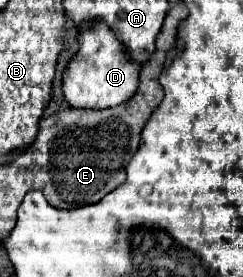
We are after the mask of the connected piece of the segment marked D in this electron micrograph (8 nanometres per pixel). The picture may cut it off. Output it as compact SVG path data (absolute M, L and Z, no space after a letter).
M102 20L76 28L78 50L62 74L62 92L72 108L112 108L134 96L138 88L140 64L134 62L114 32Z

